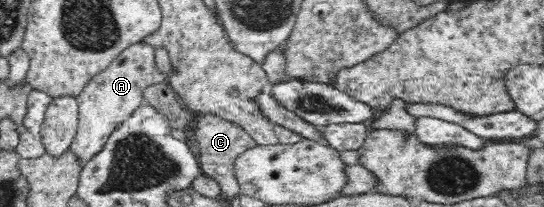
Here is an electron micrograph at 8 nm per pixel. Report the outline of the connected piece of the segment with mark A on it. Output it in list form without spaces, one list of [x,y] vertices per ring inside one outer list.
[[[136,43],[125,48],[102,72],[93,76],[83,91],[77,95],[79,123],[76,129],[70,152],[75,155],[80,164],[87,165],[97,153],[105,147],[109,136],[121,125],[141,104],[144,89],[149,84],[167,80],[167,75],[161,74],[155,68],[154,50],[146,43]]]

